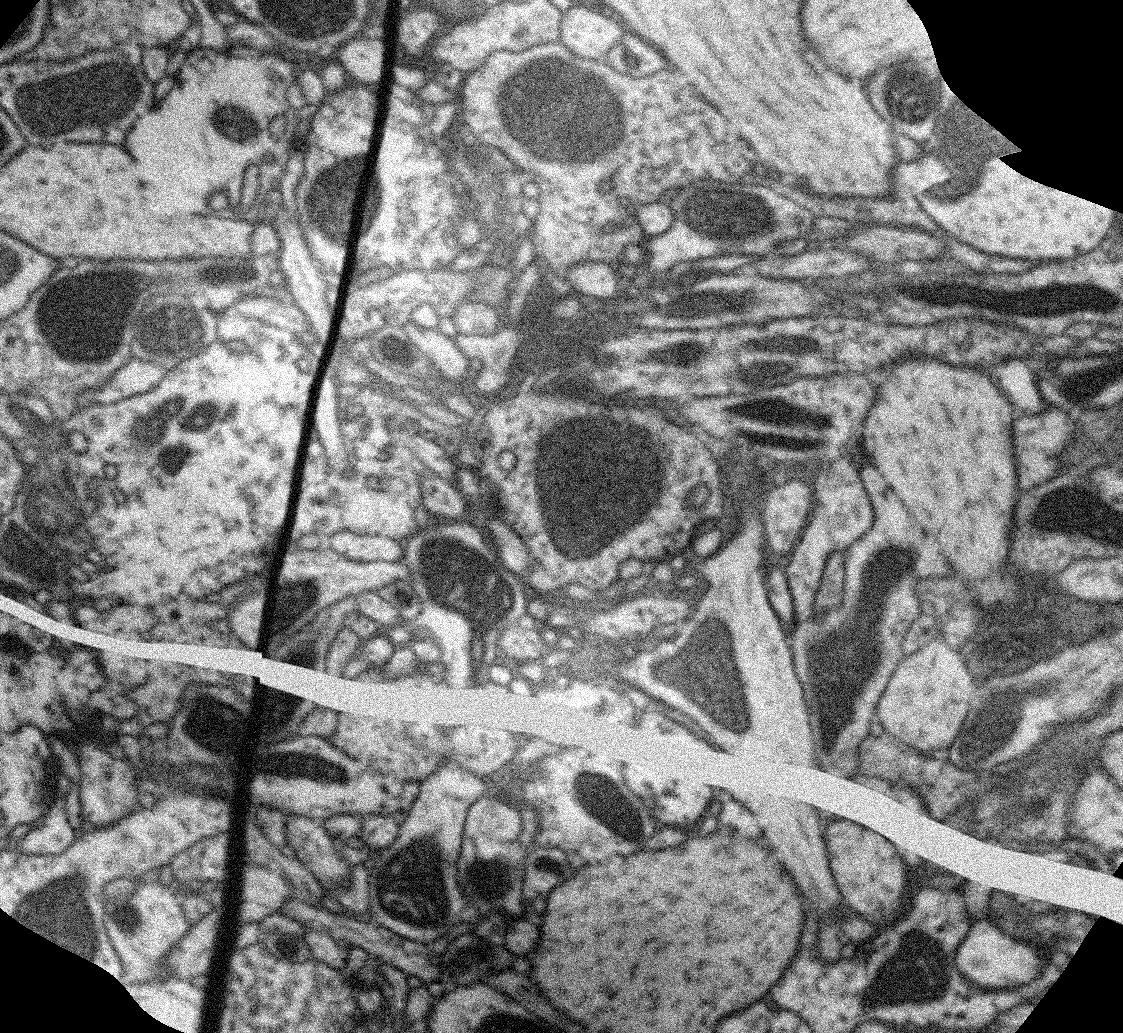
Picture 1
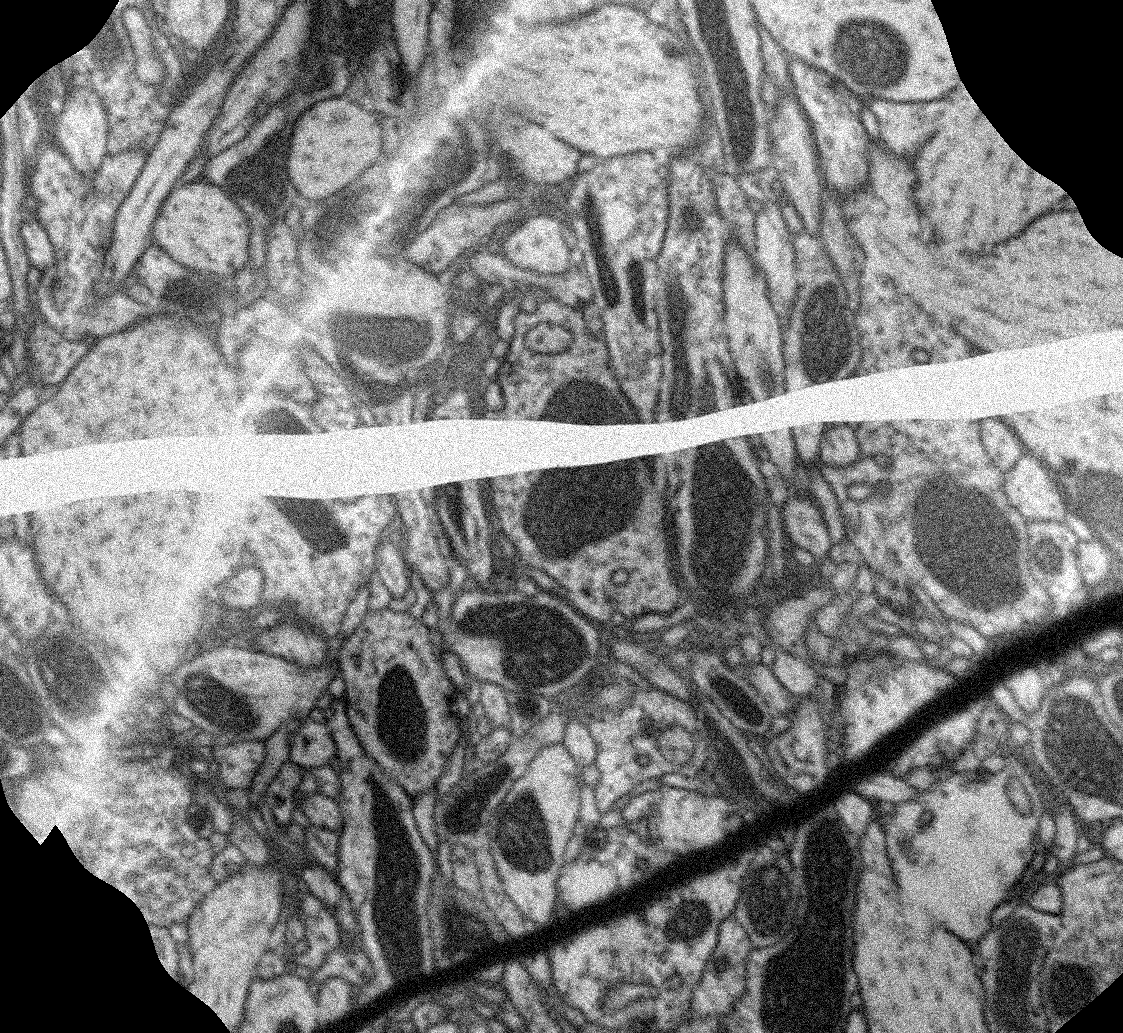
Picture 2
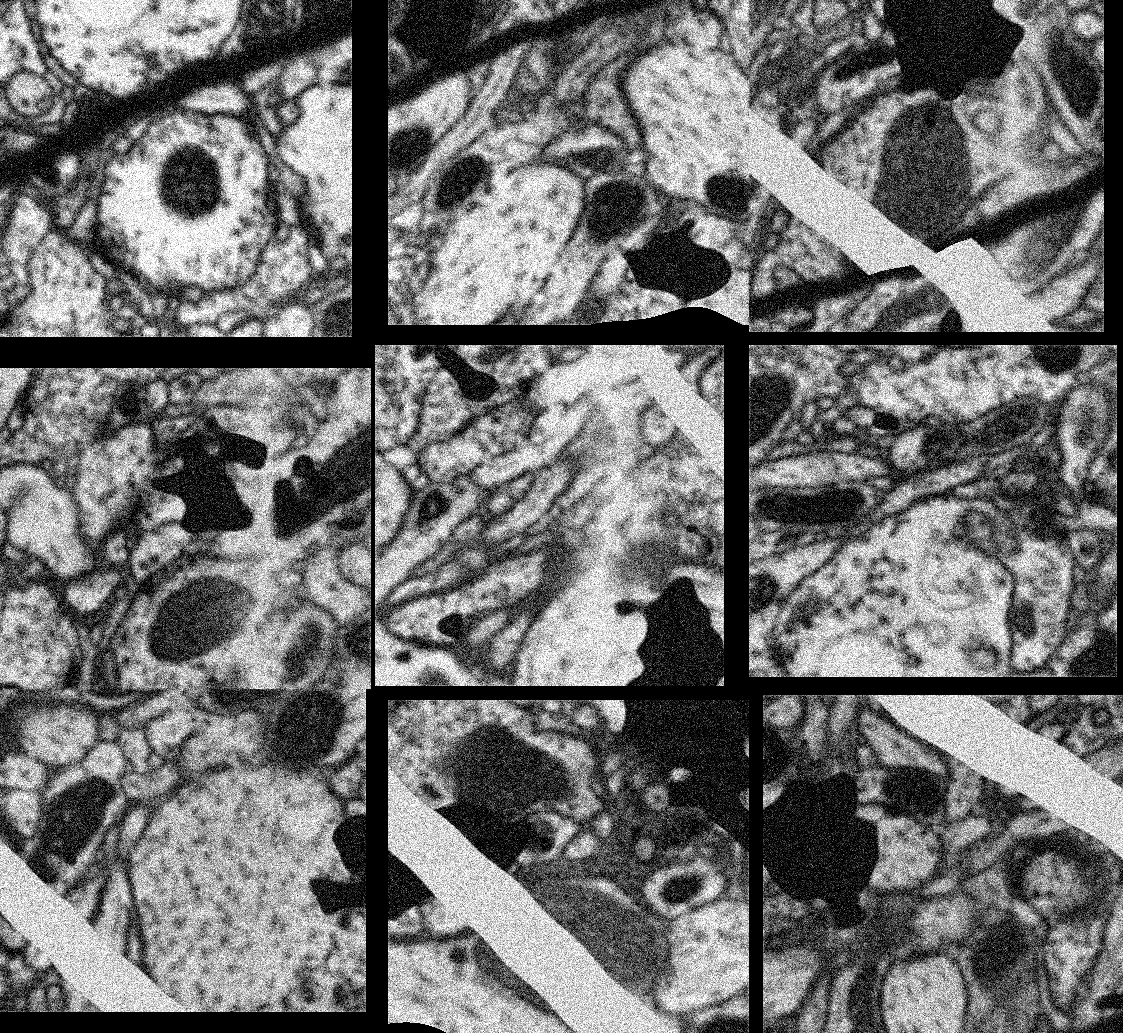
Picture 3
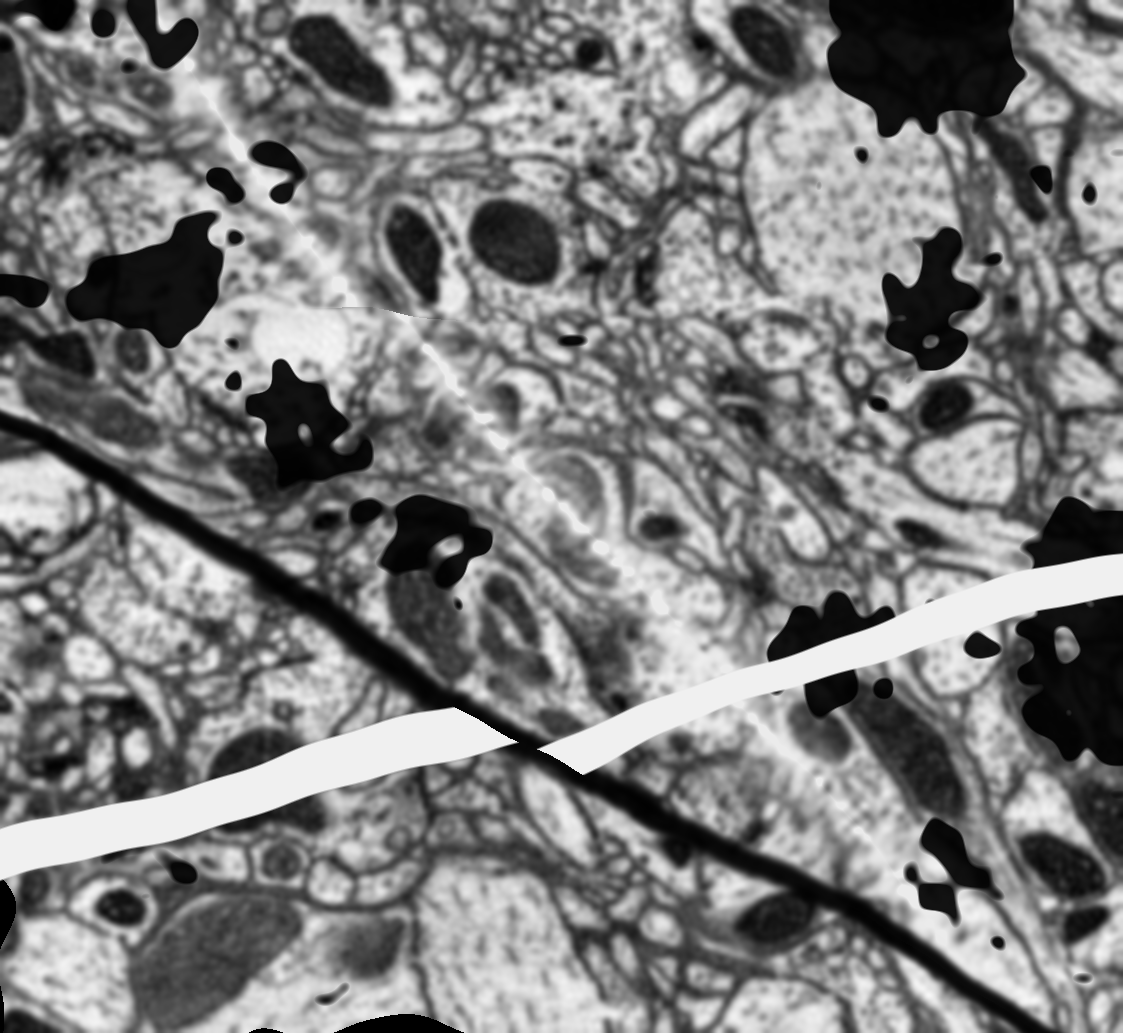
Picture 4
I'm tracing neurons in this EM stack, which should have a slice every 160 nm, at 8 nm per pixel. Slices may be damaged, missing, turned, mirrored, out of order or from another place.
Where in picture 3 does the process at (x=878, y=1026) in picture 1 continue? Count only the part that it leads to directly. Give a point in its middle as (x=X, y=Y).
(x=785, y=711)

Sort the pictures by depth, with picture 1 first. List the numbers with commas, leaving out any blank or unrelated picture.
1, 2, 3, 4

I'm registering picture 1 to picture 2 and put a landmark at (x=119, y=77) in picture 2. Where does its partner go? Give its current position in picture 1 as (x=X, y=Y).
(x=1009, y=918)

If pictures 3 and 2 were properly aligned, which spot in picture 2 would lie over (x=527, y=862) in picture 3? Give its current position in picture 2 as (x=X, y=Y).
(x=1061, y=526)

